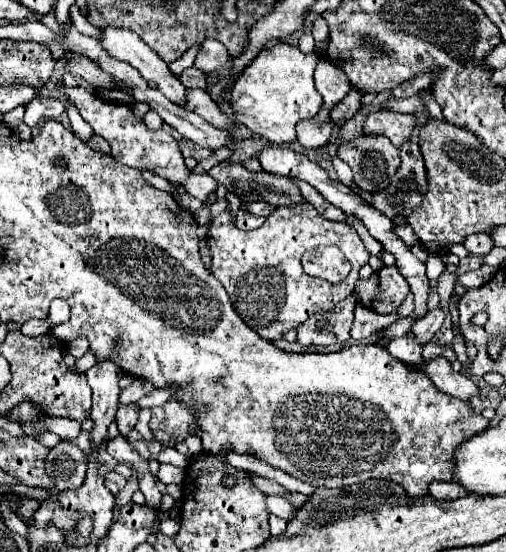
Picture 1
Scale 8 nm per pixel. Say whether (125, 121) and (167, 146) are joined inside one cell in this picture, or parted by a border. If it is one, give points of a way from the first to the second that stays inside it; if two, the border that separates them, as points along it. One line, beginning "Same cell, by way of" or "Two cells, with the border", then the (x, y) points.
Same cell, by way of (135, 133), (160, 150)

